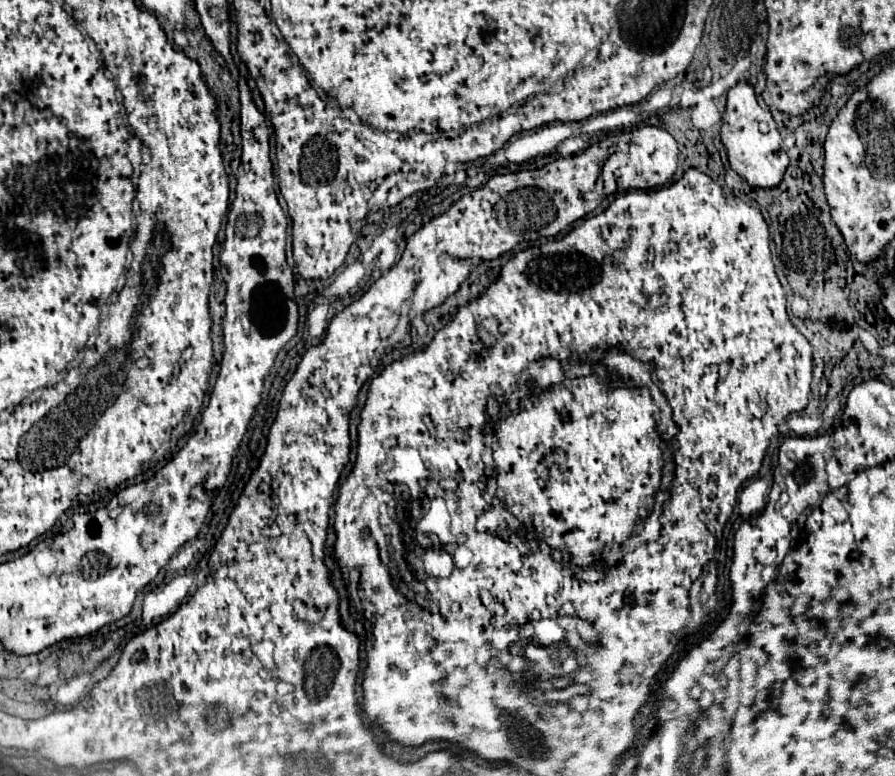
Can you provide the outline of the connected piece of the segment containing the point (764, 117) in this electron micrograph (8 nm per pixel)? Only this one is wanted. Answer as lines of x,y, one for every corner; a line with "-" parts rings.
738,83
728,91
726,113
722,119
722,143
728,153
730,167
746,179
752,187
776,187
786,169
788,169
788,155
782,151
780,143
782,137
776,129
776,123
768,109
762,109
756,101
754,89
748,83

